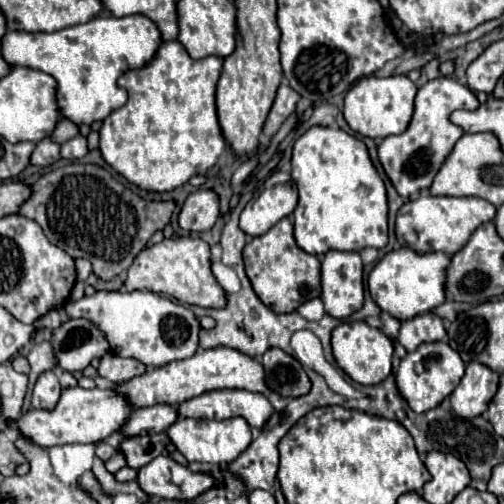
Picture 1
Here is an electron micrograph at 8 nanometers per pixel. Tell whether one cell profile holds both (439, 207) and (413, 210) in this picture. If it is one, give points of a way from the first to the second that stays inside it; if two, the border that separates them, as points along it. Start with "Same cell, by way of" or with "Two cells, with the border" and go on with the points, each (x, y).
Same cell, by way of (426, 212)

